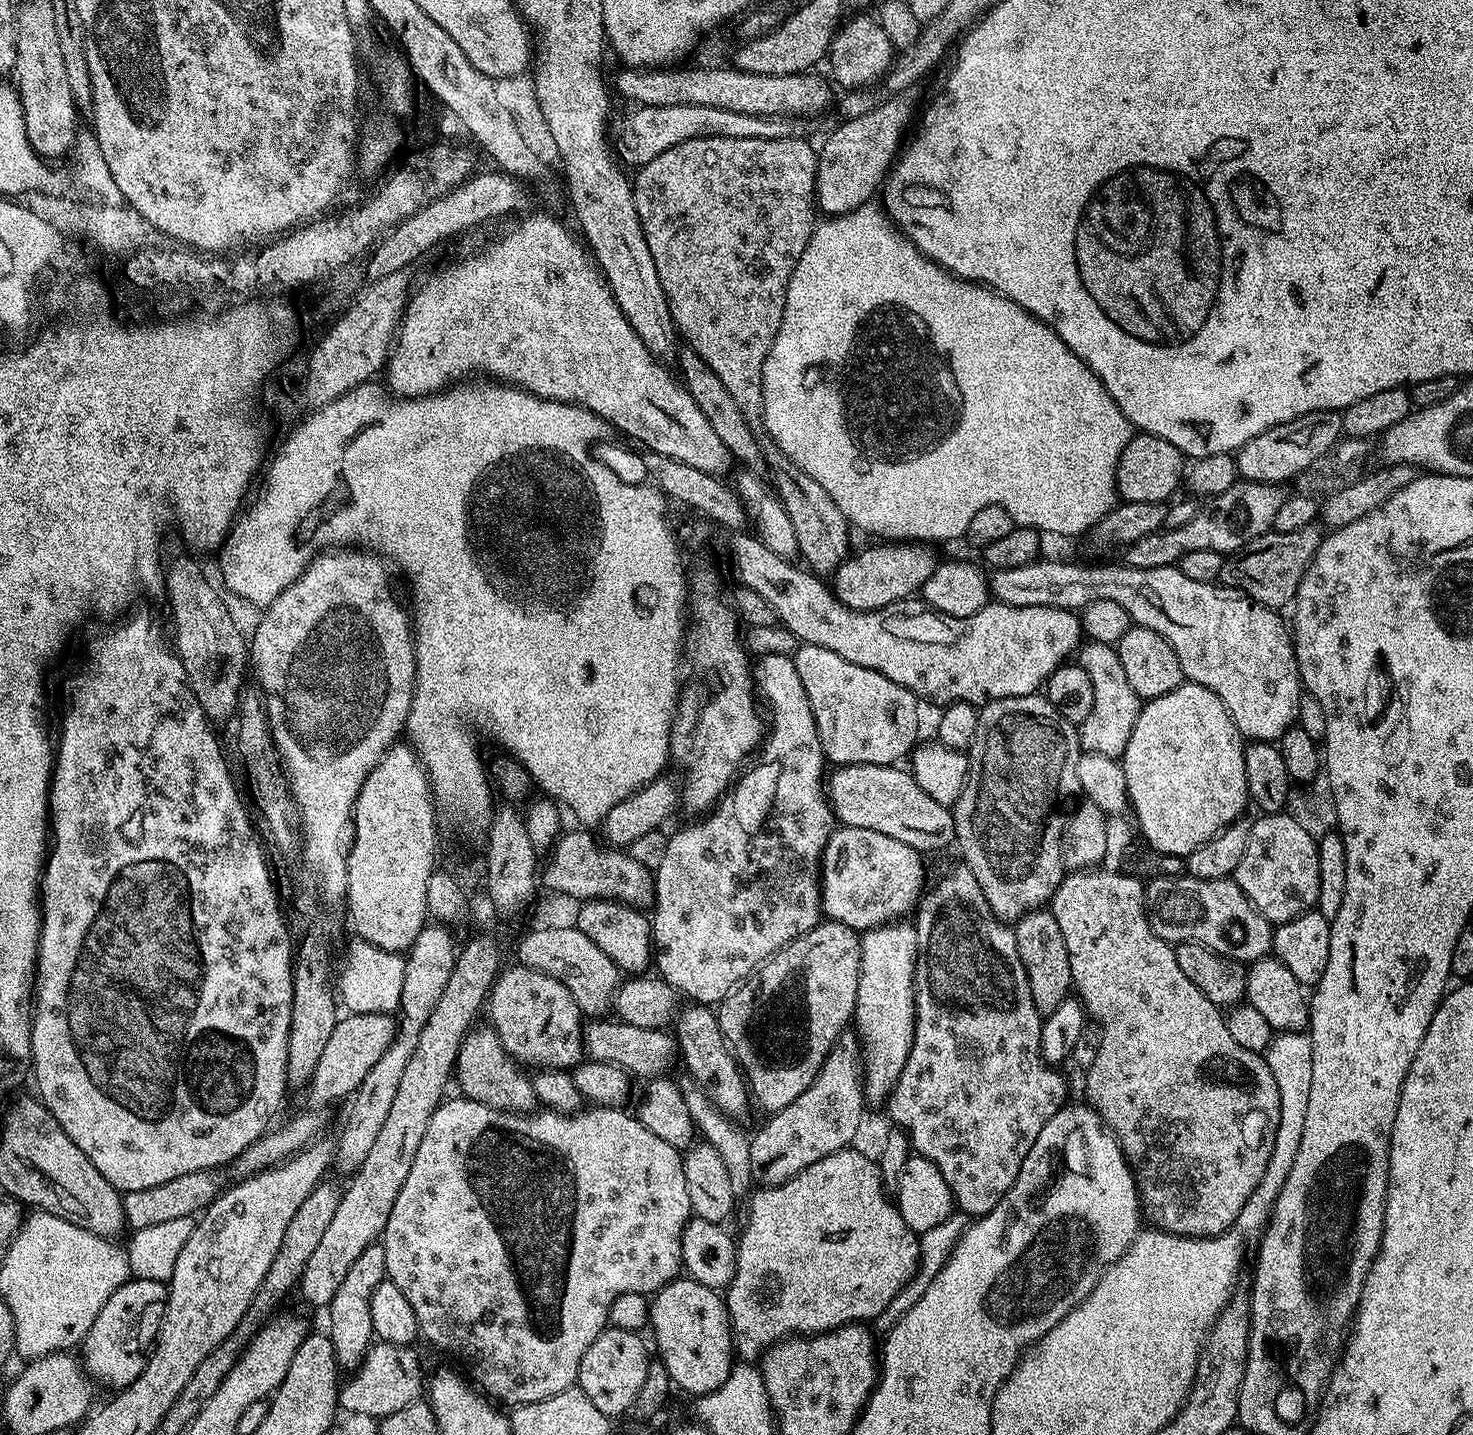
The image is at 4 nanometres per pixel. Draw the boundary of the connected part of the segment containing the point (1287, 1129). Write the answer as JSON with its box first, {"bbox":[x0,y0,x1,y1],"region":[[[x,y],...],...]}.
{"bbox":[1235,1031,1312,1229],"region":[[[1303,1031],[1282,1032],[1273,1035],[1266,1049],[1268,1069],[1280,1096],[1280,1118],[1276,1126],[1272,1160],[1258,1182],[1252,1197],[1244,1203],[1237,1218],[1235,1227],[1263,1229],[1272,1211],[1272,1203],[1278,1198],[1282,1186],[1286,1182],[1286,1174],[1290,1174],[1290,1166],[1294,1166],[1294,1158],[1298,1154],[1298,1142],[1304,1125],[1304,1111],[1310,1094],[1310,1066],[1312,1065],[1312,1042]]]}

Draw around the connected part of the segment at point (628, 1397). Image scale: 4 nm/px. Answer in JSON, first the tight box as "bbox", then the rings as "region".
{"bbox":[578,1327,650,1418],"region":[[[605,1327],[604,1331],[590,1342],[586,1354],[580,1363],[578,1387],[590,1398],[594,1406],[605,1416],[615,1418],[619,1412],[630,1408],[635,1397],[646,1380],[650,1357],[640,1332],[631,1332],[621,1328]]]}

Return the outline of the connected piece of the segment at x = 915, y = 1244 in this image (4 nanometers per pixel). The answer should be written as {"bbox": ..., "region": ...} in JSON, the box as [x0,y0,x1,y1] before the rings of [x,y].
{"bbox":[726,1147,919,1362],"region":[[[852,1147],[830,1154],[818,1162],[814,1162],[797,1176],[791,1176],[781,1184],[757,1187],[757,1192],[748,1200],[748,1221],[744,1224],[744,1233],[738,1236],[736,1246],[736,1265],[733,1278],[726,1289],[726,1307],[728,1323],[732,1326],[732,1347],[735,1355],[744,1362],[756,1362],[771,1349],[777,1340],[791,1338],[797,1334],[810,1336],[817,1332],[828,1332],[841,1324],[875,1321],[884,1313],[886,1306],[897,1295],[900,1288],[915,1273],[919,1259],[919,1241],[917,1233],[911,1232],[891,1199],[884,1197],[881,1190],[884,1184],[877,1168],[877,1161],[864,1157]]]}

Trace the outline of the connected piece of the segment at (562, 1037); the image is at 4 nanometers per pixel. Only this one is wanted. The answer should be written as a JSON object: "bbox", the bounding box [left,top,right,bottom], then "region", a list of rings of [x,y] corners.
{"bbox":[486,963,582,1068],"region":[[[513,963],[513,968],[508,968],[497,975],[487,997],[486,1009],[492,1017],[490,1023],[495,1028],[502,1046],[517,1062],[524,1060],[541,1060],[539,1063],[554,1068],[572,1066],[582,1056],[582,1013],[580,1007],[574,1002],[570,990],[561,980],[555,980],[550,974],[539,972],[527,964]]]}

